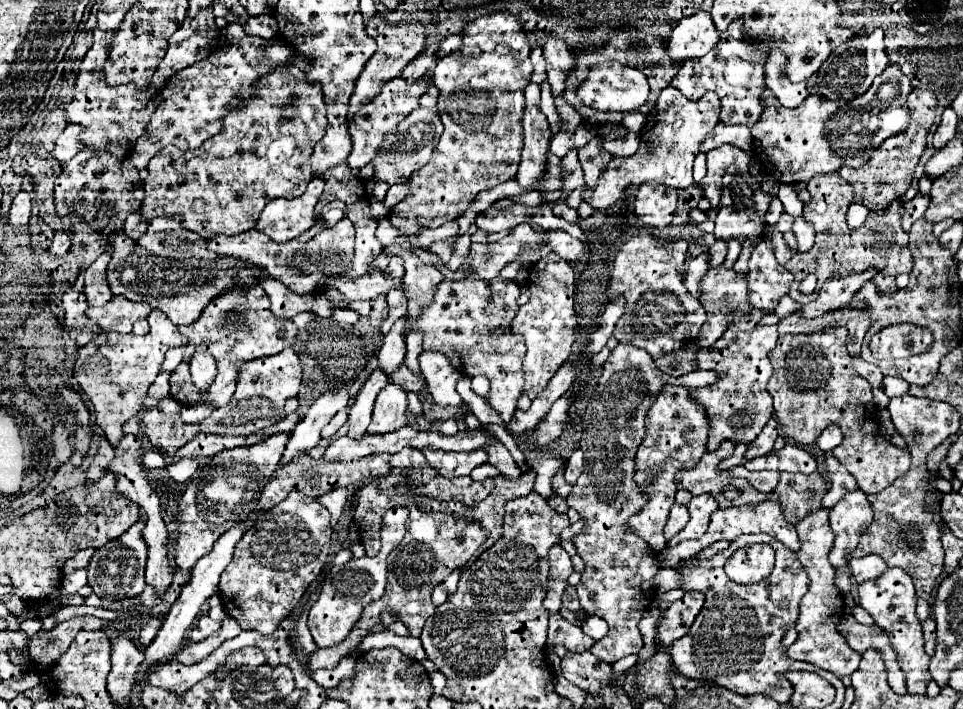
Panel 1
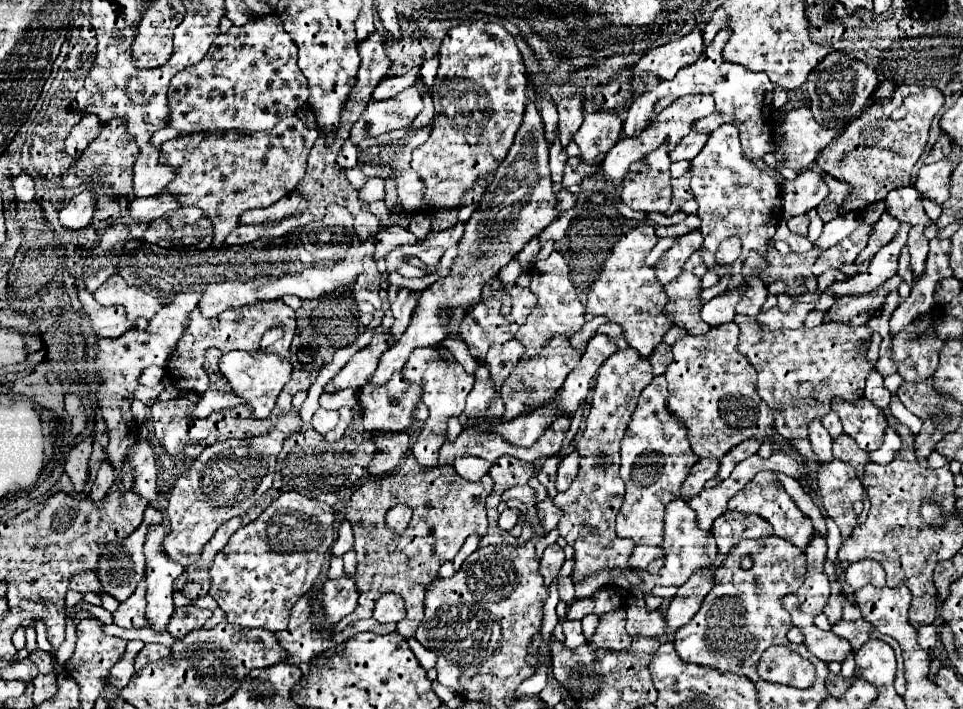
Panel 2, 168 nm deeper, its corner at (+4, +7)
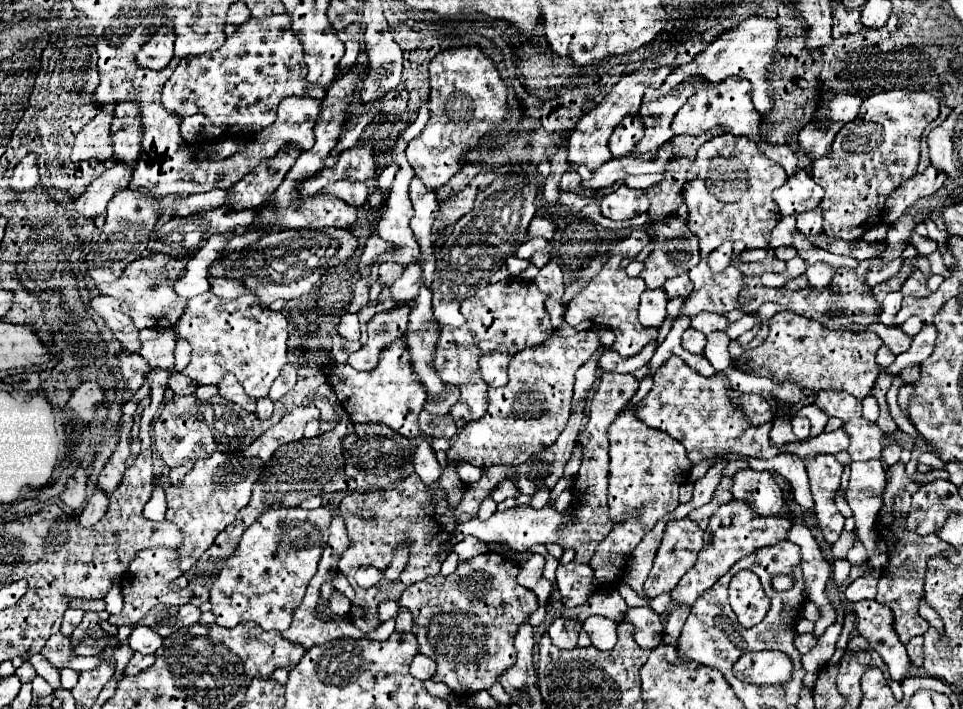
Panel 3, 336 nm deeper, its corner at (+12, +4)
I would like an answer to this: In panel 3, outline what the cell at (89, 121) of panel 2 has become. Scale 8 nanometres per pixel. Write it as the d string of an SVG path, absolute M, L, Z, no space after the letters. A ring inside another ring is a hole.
M101 108L95 118L89 120L89 124L83 126L83 130L77 134L73 150L71 150L71 160L81 162L81 160L99 160L105 162L111 158L111 138L109 138L109 126L111 126L113 110Z

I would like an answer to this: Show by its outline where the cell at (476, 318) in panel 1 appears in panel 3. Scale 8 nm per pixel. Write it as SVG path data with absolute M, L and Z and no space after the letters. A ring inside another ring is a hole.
M491 352L481 354L479 358L479 374L489 386L503 386L507 382L507 366L509 366L511 354L503 352Z

